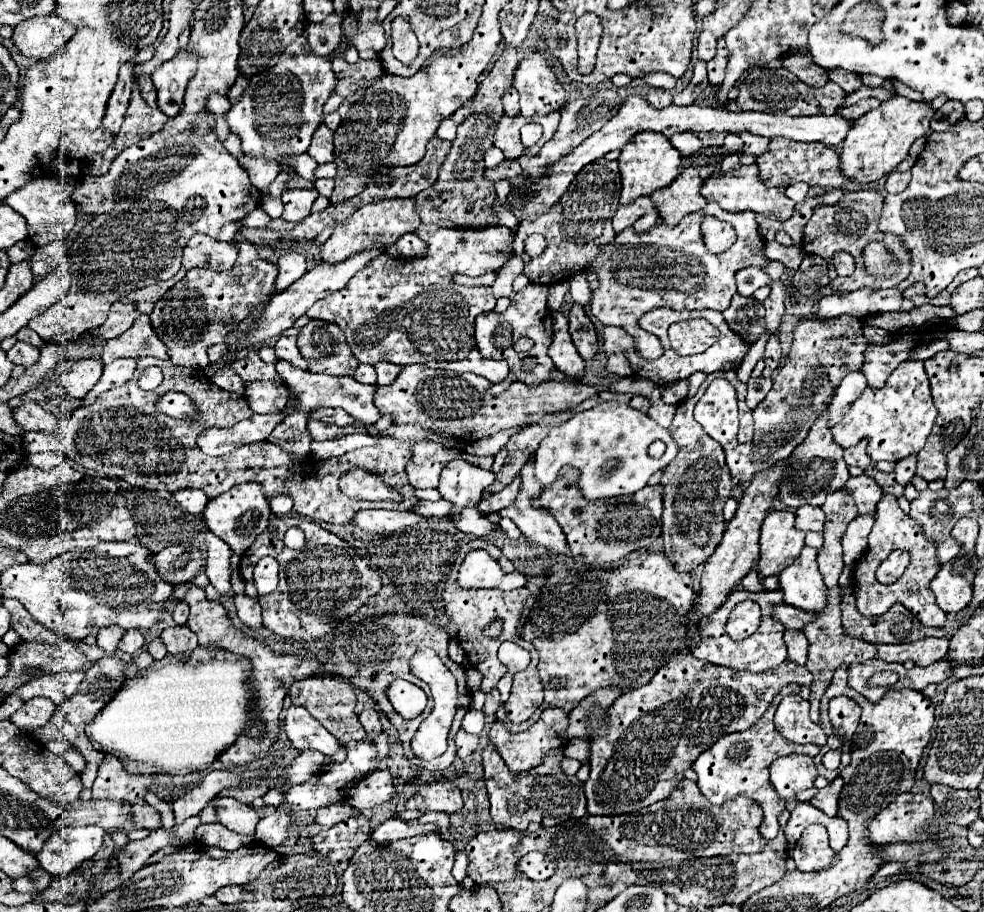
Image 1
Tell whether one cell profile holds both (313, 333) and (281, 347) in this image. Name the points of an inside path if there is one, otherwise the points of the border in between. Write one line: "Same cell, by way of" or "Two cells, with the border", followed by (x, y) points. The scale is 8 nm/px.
Two cells, with the border (297, 336), (297, 345), (300, 349), (300, 354), (302, 354), (302, 356), (307, 360), (309, 371)

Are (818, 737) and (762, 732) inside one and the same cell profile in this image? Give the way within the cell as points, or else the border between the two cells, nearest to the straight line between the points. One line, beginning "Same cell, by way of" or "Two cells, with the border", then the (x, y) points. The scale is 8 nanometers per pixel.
Two cells, with the border (799, 694), (787, 695), (780, 702), (774, 718), (776, 730), (784, 738), (792, 742), (797, 742), (798, 744), (812, 743), (821, 747)

